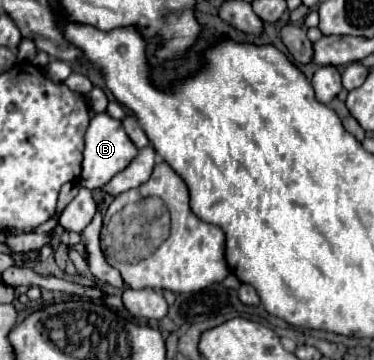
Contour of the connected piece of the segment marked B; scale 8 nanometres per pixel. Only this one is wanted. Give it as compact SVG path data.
M97 114L85 134L85 154L83 154L83 172L81 172L81 184L89 190L103 188L115 174L119 174L127 164L137 156L135 144L129 140L129 136L123 130L123 124L109 114Z

